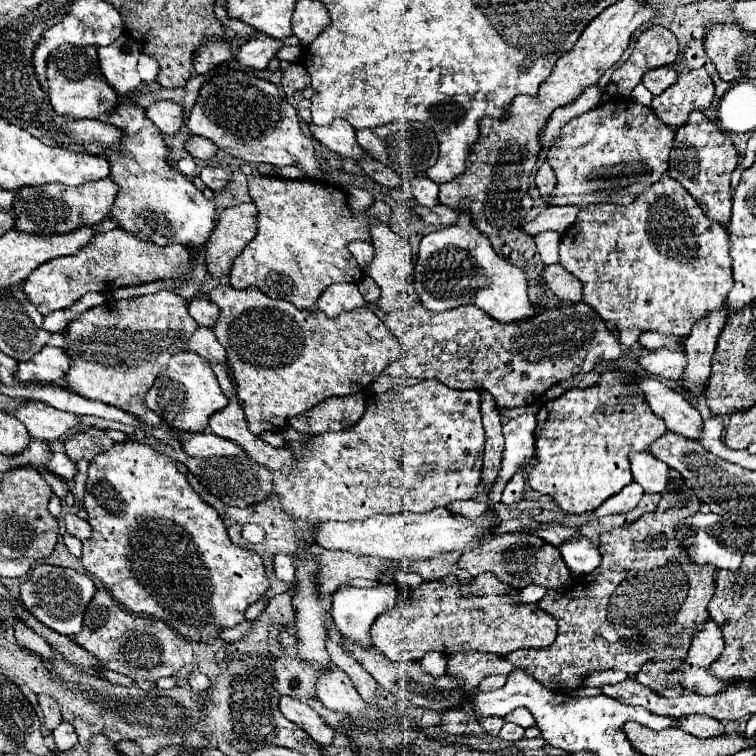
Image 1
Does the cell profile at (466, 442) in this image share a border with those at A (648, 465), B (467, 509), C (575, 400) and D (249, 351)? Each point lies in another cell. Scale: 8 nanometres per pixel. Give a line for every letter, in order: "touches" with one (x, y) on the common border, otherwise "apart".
A: apart
B: touches (459, 500)
C: apart
D: touches (245, 419)

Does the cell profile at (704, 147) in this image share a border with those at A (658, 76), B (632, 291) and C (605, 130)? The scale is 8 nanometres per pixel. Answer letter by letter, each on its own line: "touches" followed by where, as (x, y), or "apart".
A: apart
B: touches (695, 199)
C: touches (670, 151)

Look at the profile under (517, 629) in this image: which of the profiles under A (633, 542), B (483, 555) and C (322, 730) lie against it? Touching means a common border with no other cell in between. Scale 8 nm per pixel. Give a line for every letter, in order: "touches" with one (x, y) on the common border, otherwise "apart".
A: touches (539, 647)
B: touches (496, 577)
C: apart

